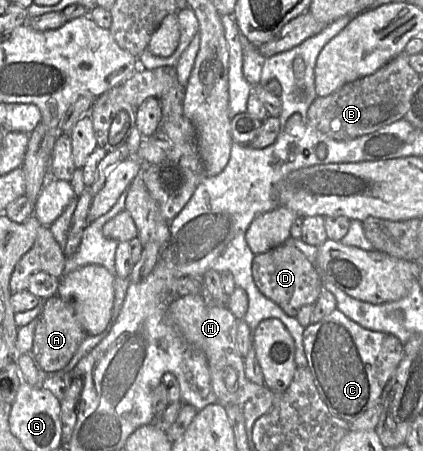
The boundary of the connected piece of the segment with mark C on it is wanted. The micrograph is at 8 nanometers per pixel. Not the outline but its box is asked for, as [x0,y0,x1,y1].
[303,309,404,424]

